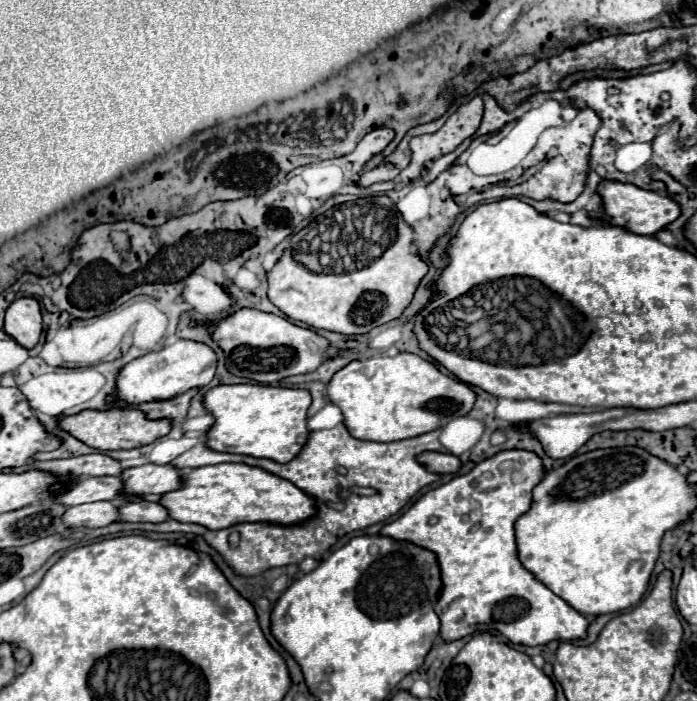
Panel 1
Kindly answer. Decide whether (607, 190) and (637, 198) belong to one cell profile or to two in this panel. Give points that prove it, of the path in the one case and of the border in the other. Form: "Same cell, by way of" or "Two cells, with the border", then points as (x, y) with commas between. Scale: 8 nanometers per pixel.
Same cell, by way of (608, 190)

